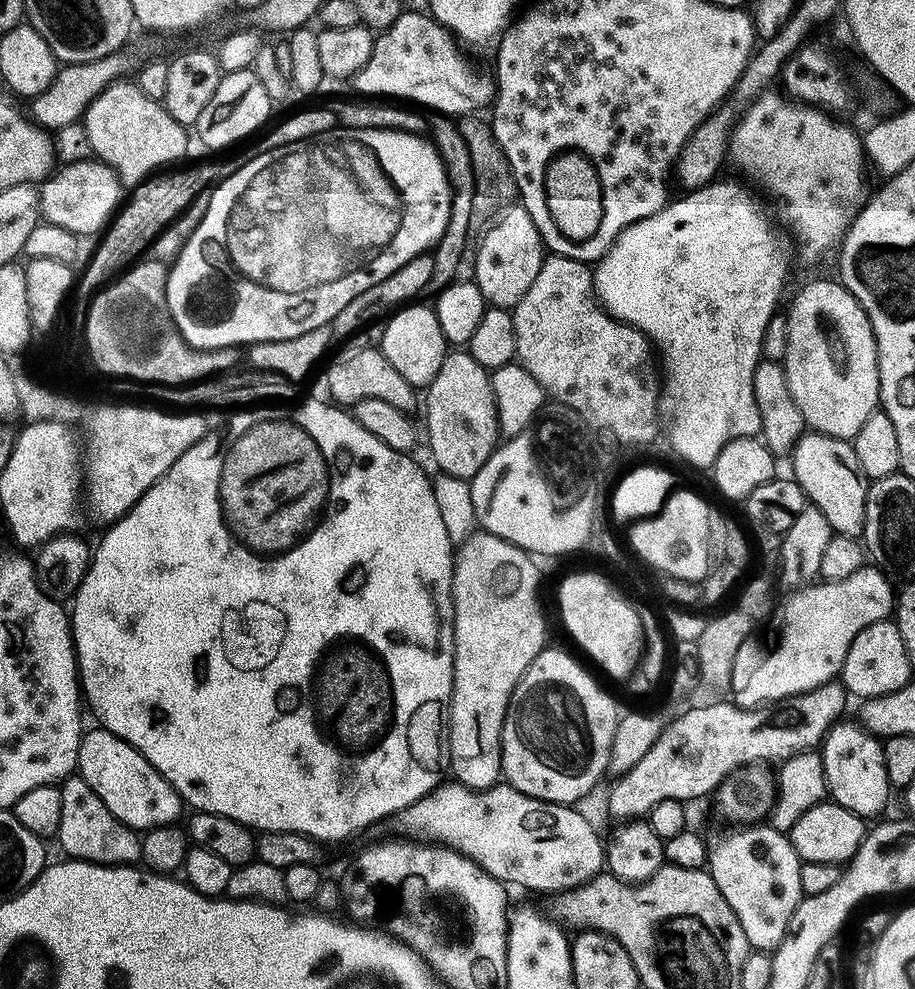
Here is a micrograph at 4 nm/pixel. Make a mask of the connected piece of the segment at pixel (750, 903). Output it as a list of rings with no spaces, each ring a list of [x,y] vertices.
[[[767,823],[739,830],[730,833],[721,844],[711,845],[707,867],[718,890],[722,890],[722,898],[730,902],[730,910],[742,922],[749,945],[771,953],[782,942],[790,918],[804,896],[800,881],[802,861],[787,835]]]

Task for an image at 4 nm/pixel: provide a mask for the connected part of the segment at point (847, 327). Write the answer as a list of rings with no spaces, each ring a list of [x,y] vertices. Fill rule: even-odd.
[[[816,280],[793,298],[792,309],[786,312],[788,352],[782,363],[788,375],[788,389],[790,394],[794,394],[794,402],[798,402],[798,410],[802,410],[805,425],[811,431],[851,441],[858,430],[862,430],[862,422],[866,422],[866,418],[877,411],[880,403],[876,335],[862,306],[843,284],[832,280]]]

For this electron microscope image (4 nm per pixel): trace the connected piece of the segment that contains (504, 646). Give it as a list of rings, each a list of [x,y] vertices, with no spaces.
[[[476,530],[459,545],[454,556],[452,565],[452,605],[456,615],[456,657],[454,658],[454,674],[452,675],[452,710],[448,721],[450,738],[448,739],[447,763],[450,765],[450,772],[454,775],[455,783],[464,784],[468,788],[477,790],[482,788],[492,788],[495,784],[501,783],[502,769],[500,759],[502,758],[502,730],[504,729],[504,719],[508,713],[508,703],[512,697],[512,692],[516,689],[516,683],[522,678],[522,674],[534,662],[534,658],[546,647],[544,635],[548,632],[548,624],[544,621],[544,612],[540,609],[540,572],[536,569],[535,559],[528,552],[519,548],[518,545],[511,544],[508,540],[496,537],[495,534],[483,530]]]

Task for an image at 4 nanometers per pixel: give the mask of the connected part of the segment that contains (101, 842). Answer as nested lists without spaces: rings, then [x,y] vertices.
[[[80,775],[69,776],[59,785],[59,789],[62,794],[62,822],[58,841],[60,840],[60,848],[64,851],[65,857],[85,860],[91,864],[126,864],[129,866],[135,865],[140,860],[141,833],[137,829],[126,826],[126,822],[114,818],[114,814],[110,814],[110,810],[106,810],[106,802],[102,802],[102,798],[98,798],[98,794],[94,794],[94,790],[90,790],[90,786]]]

